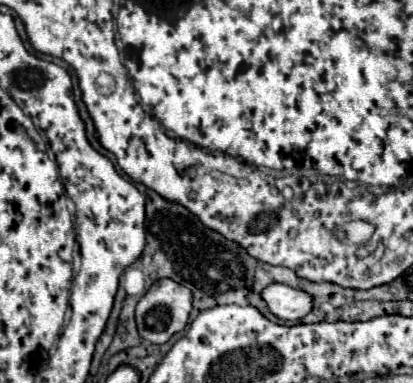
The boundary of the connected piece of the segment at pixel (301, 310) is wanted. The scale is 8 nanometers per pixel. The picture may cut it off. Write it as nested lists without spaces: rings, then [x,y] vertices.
[[[270,284],[262,290],[262,298],[282,320],[302,320],[314,308],[312,296],[308,292],[284,284]]]

